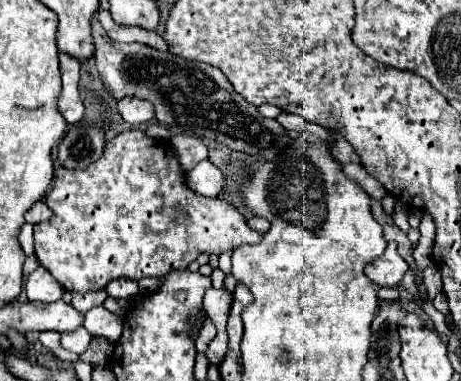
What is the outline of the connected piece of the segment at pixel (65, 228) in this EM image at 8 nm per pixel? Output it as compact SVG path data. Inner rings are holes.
M140 129L122 131L110 139L98 161L86 169L66 169L54 161L54 183L46 195L46 205L52 209L52 219L34 225L36 257L40 265L66 291L100 291L112 279L166 277L170 271L186 269L200 253L222 255L246 243L258 243L260 233L246 225L246 219L220 197L202 197L186 185L186 173L174 155L172 143L152 139Z

